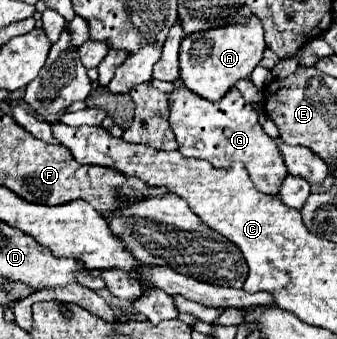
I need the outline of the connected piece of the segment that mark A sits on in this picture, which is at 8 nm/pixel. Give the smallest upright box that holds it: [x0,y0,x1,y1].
[180,16,264,102]

